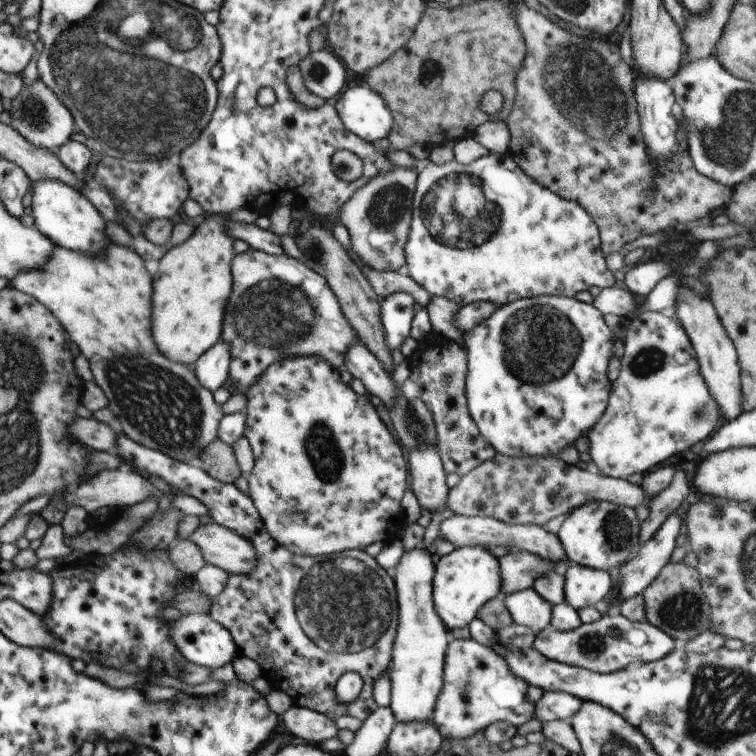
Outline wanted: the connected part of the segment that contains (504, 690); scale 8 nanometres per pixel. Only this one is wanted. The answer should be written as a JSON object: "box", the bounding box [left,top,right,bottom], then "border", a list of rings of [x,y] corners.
{"box":[432,638,536,739],"border":[[[452,638],[446,650],[443,681],[432,716],[443,739],[468,739],[498,720],[519,729],[534,718],[536,707],[526,695],[528,684],[510,672],[506,660],[493,648],[472,638]]]}

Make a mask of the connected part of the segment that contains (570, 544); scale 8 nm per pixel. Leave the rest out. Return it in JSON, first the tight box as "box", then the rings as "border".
{"box":[557,502,641,574],"border":[[[588,502],[584,506],[578,506],[570,511],[564,522],[557,532],[557,537],[560,539],[564,552],[566,552],[567,561],[570,564],[576,564],[583,567],[590,567],[596,570],[604,570],[614,574],[619,568],[632,560],[640,550],[639,530],[641,522],[636,517],[636,512],[628,506],[620,506],[610,502]]]}

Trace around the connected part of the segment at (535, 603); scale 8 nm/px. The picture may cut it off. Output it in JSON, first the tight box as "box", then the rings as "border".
{"box":[502,588,553,635],"border":[[[533,588],[502,596],[514,623],[524,625],[537,635],[551,624],[553,606]]]}

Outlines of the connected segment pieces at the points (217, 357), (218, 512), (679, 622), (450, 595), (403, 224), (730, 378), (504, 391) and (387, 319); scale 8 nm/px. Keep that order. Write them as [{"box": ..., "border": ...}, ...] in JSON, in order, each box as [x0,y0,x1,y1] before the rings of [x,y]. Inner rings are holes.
[{"box":[192,339,232,392],"border":[[[223,339],[218,341],[214,347],[200,356],[192,365],[200,384],[204,388],[215,392],[224,386],[229,379],[230,365],[232,364],[232,350],[230,344],[226,344]]]},{"box":[115,432,399,720],"border":[[[123,432],[116,434],[115,453],[133,467],[134,472],[145,471],[164,480],[182,494],[193,496],[204,503],[212,521],[225,526],[250,540],[258,554],[258,564],[252,572],[229,574],[226,588],[212,599],[209,614],[230,631],[240,654],[250,657],[260,665],[262,676],[274,688],[282,690],[292,699],[293,705],[315,710],[337,720],[340,716],[356,716],[366,720],[379,706],[373,697],[374,682],[386,674],[391,666],[392,649],[397,633],[399,606],[395,580],[372,556],[363,550],[352,549],[328,555],[324,559],[297,555],[280,546],[264,526],[252,499],[240,492],[235,484],[221,483],[204,469],[168,458],[160,452],[144,448],[130,440]],[[348,672],[361,674],[364,681],[360,696],[350,704],[340,704],[335,686],[340,676]]]},{"box":[643,563,711,644],"border":[[[668,563],[652,584],[643,592],[646,619],[650,624],[668,633],[678,644],[700,636],[710,629],[711,606],[701,587],[699,569],[684,563]]]},{"box":[433,546,502,632],"border":[[[484,546],[455,548],[450,554],[440,557],[438,563],[435,564],[433,576],[434,606],[436,606],[438,616],[450,632],[454,628],[467,627],[476,618],[478,611],[486,602],[502,596],[501,590],[502,578],[500,578],[499,559],[490,552],[490,549],[486,549]]]},{"box":[339,167,418,272],"border":[[[396,167],[386,176],[376,176],[366,186],[359,188],[339,210],[340,222],[350,234],[349,253],[359,266],[380,272],[404,270],[405,246],[408,242],[418,171]]]},{"box":[674,281,742,421],"border":[[[683,281],[676,296],[674,317],[683,326],[694,346],[700,372],[708,384],[712,398],[716,400],[720,414],[726,421],[734,420],[740,416],[742,410],[742,387],[740,380],[740,365],[736,347],[717,314],[712,301],[706,296],[698,296],[692,288],[688,288]]]},{"box":[464,295,619,458],"border":[[[542,295],[516,300],[516,302],[499,306],[498,310],[488,320],[484,320],[482,324],[478,324],[478,326],[466,333],[464,339],[468,360],[466,396],[470,416],[474,419],[484,440],[487,440],[488,444],[491,444],[498,454],[514,458],[531,456],[557,457],[564,448],[573,446],[580,436],[587,435],[593,424],[600,422],[600,418],[602,418],[604,410],[608,406],[608,399],[612,390],[611,380],[608,378],[609,360],[619,347],[612,329],[606,324],[603,316],[593,303],[581,302],[575,297]]]},{"box":[380,292,414,351],"border":[[[395,292],[380,299],[380,318],[384,326],[384,338],[390,351],[400,348],[410,334],[414,314],[414,298],[407,292]]]}]

